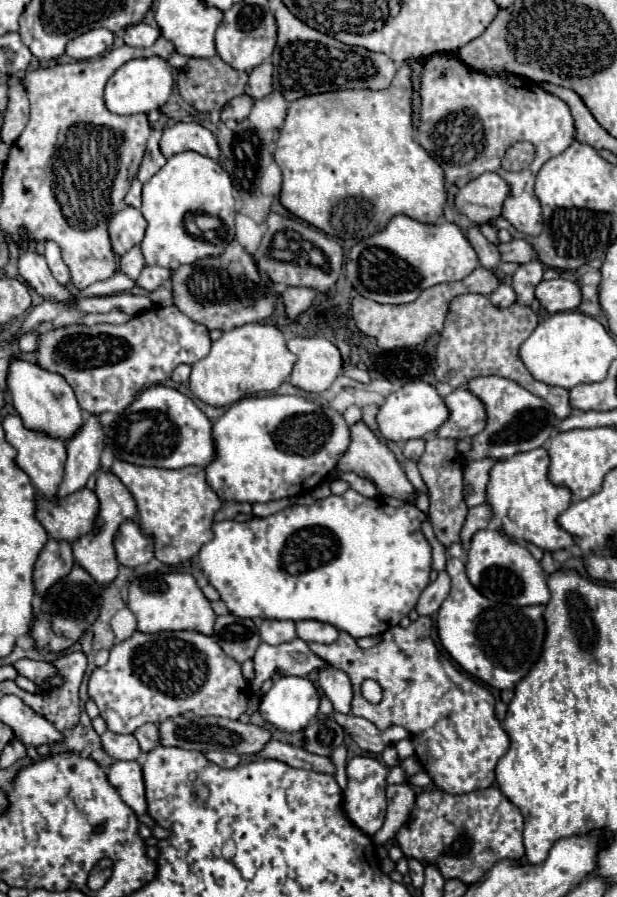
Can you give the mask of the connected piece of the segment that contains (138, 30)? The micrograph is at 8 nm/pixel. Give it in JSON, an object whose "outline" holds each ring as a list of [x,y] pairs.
{"outline":[[[139,22],[135,26],[129,26],[125,30],[125,44],[127,46],[139,46],[139,48],[149,48],[157,38],[161,36],[159,28],[151,28],[145,22]]]}

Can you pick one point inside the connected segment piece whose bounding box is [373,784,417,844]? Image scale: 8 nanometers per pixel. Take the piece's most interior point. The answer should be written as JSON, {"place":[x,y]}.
{"place":[400,799]}

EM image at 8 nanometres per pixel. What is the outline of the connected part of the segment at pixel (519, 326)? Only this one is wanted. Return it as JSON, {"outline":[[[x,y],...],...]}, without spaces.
{"outline":[[[461,294],[451,300],[445,318],[445,328],[441,330],[441,340],[437,344],[437,366],[435,378],[447,382],[453,388],[465,388],[469,380],[477,376],[501,376],[517,382],[525,390],[547,400],[553,412],[563,420],[573,408],[569,404],[569,390],[555,388],[535,380],[519,358],[519,346],[537,328],[537,316],[529,306],[511,304],[509,308],[497,308],[487,296],[481,294]]]}

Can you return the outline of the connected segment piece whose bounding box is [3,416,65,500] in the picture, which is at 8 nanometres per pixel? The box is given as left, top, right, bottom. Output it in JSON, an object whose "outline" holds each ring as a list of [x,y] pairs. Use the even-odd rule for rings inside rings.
{"outline":[[[7,416],[3,420],[3,428],[5,428],[5,436],[7,436],[7,442],[17,450],[17,456],[15,456],[15,464],[31,478],[31,482],[35,484],[37,492],[41,496],[45,496],[47,500],[51,500],[55,494],[57,494],[57,488],[63,480],[63,466],[65,466],[65,444],[61,440],[55,440],[55,438],[49,438],[45,434],[39,434],[39,432],[33,432],[33,430],[27,430],[21,422],[19,416]]]}

